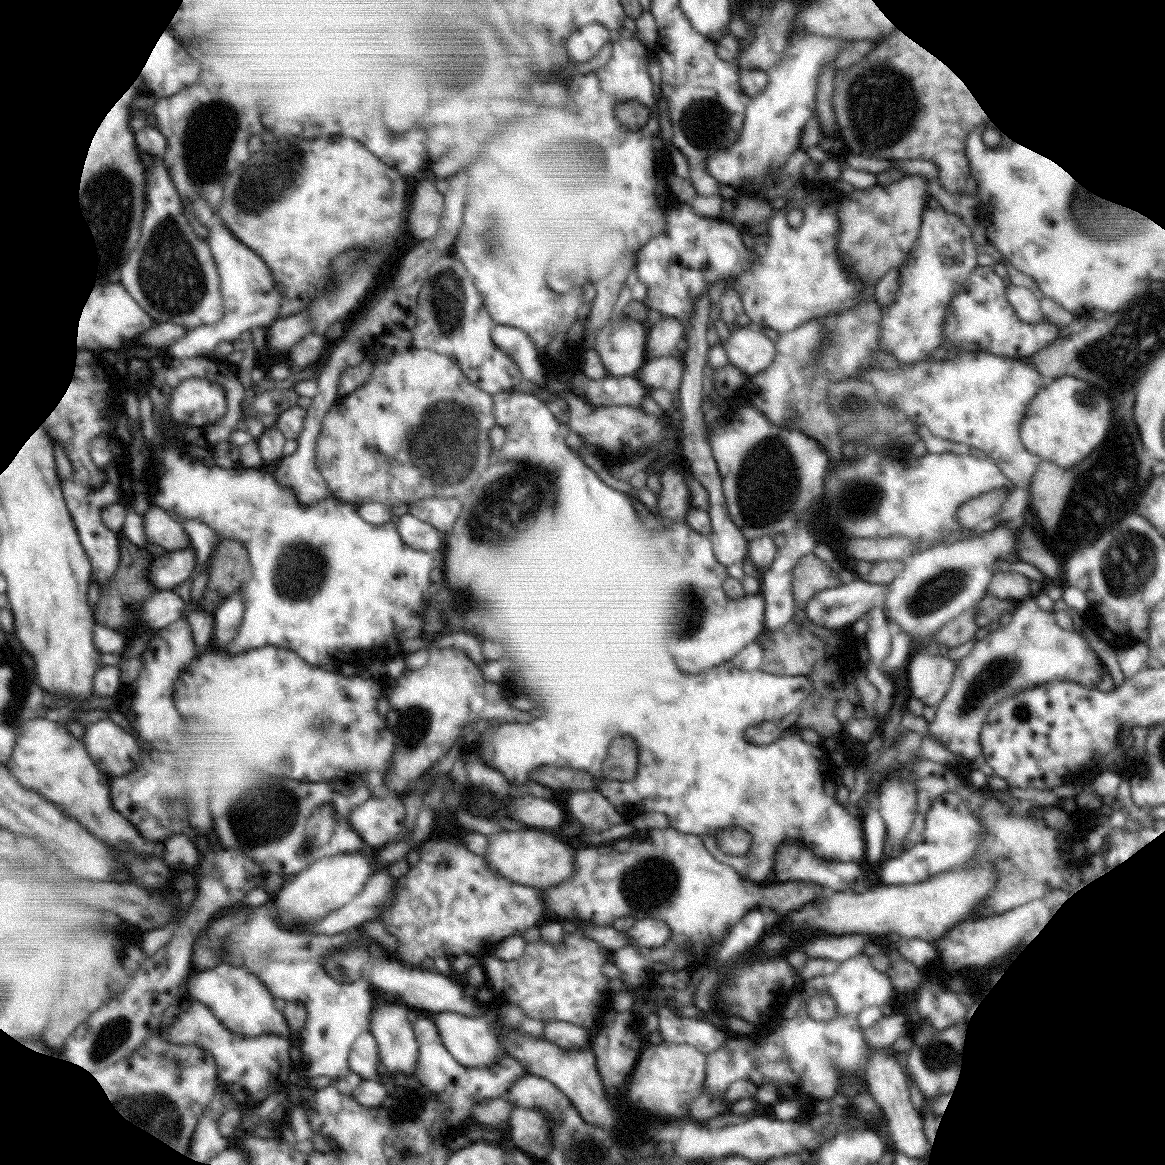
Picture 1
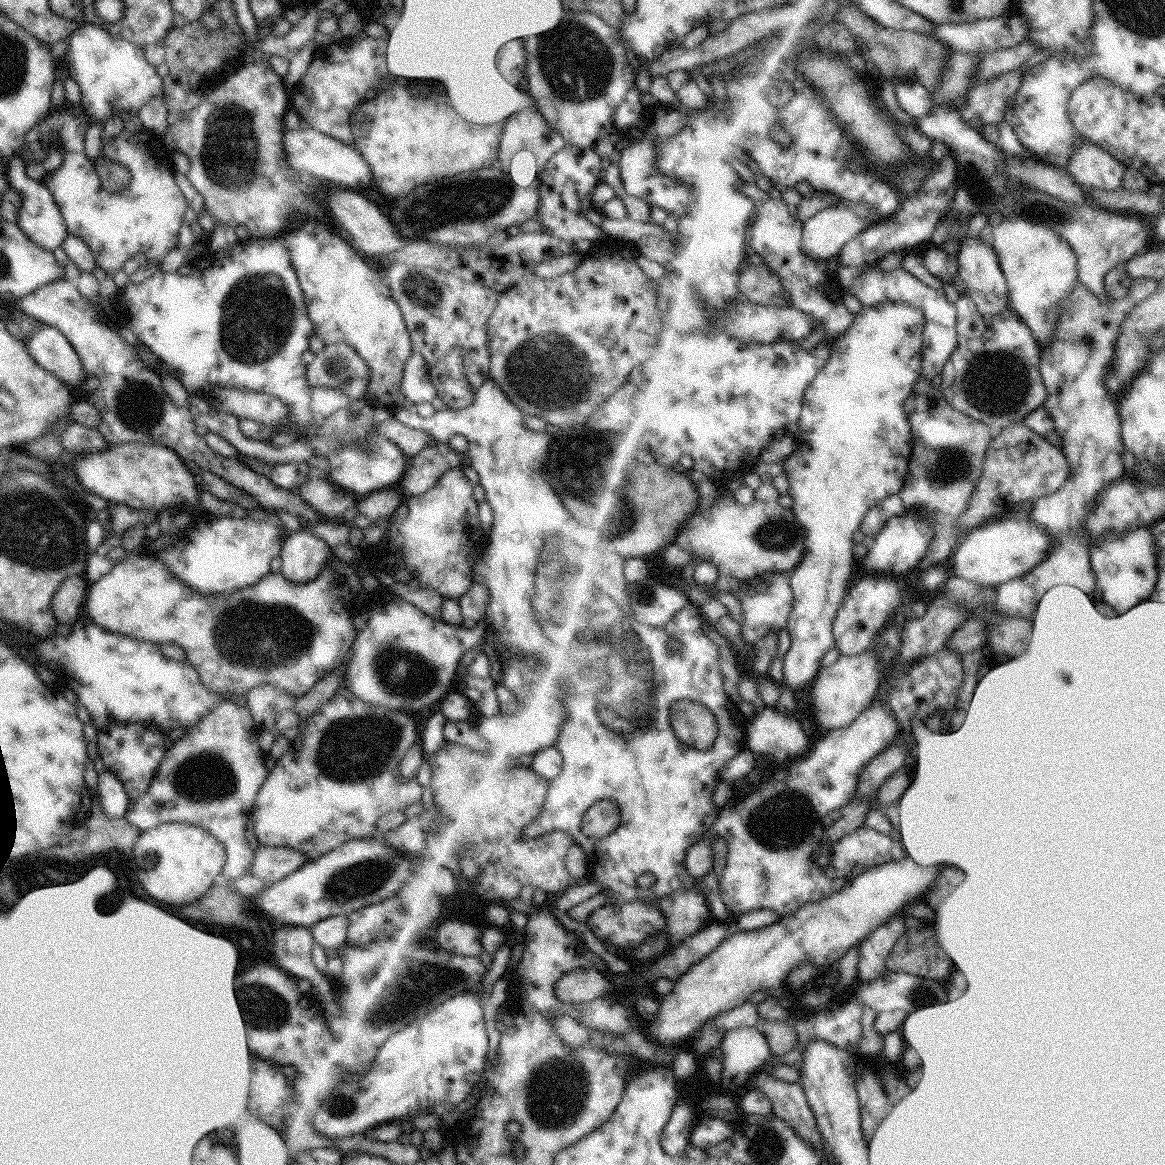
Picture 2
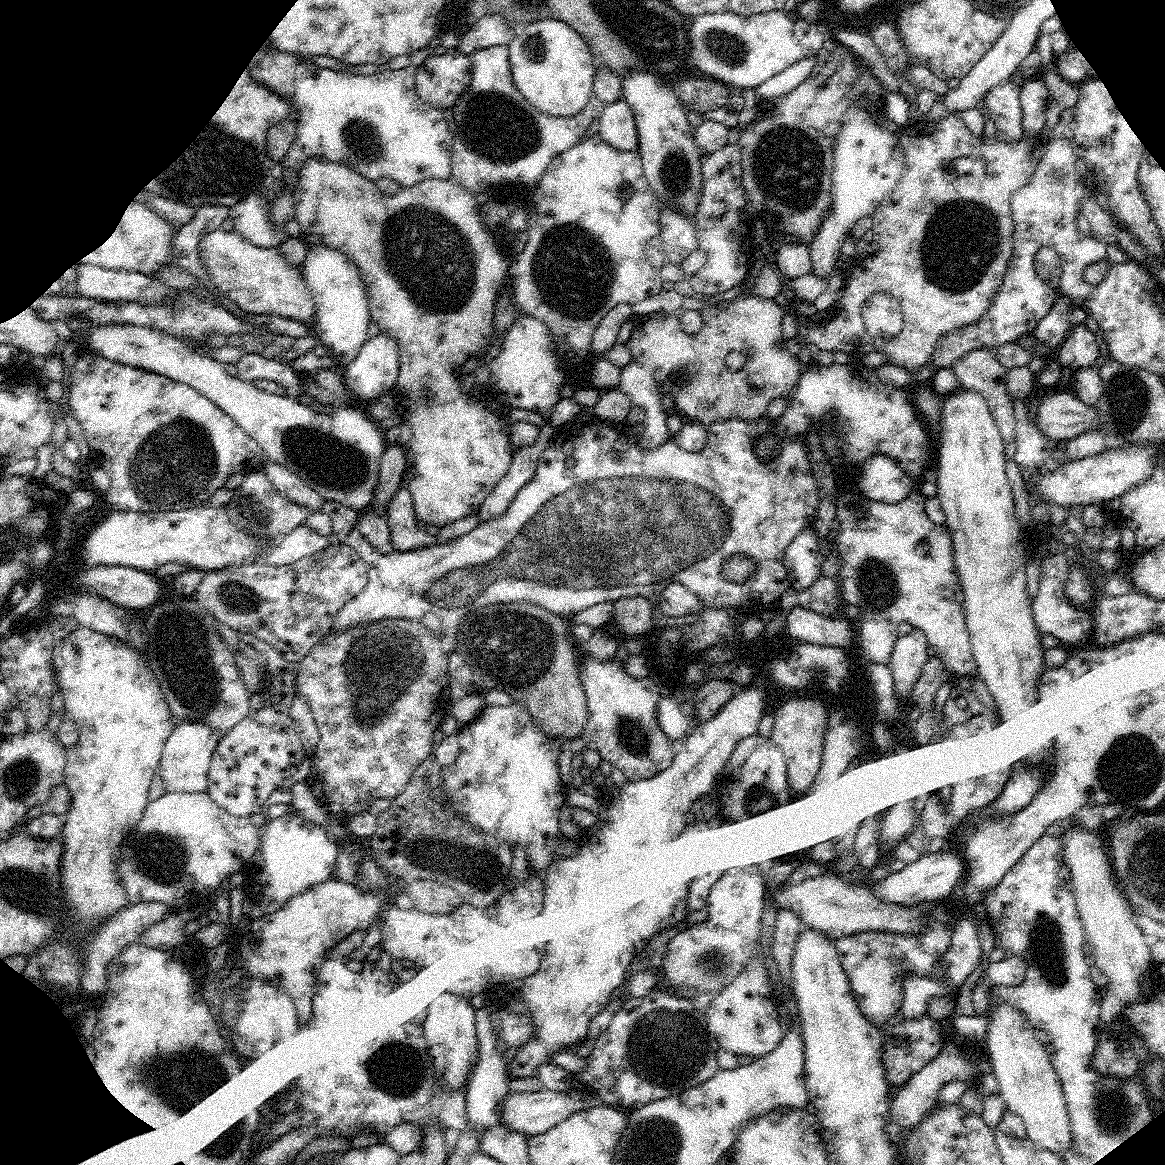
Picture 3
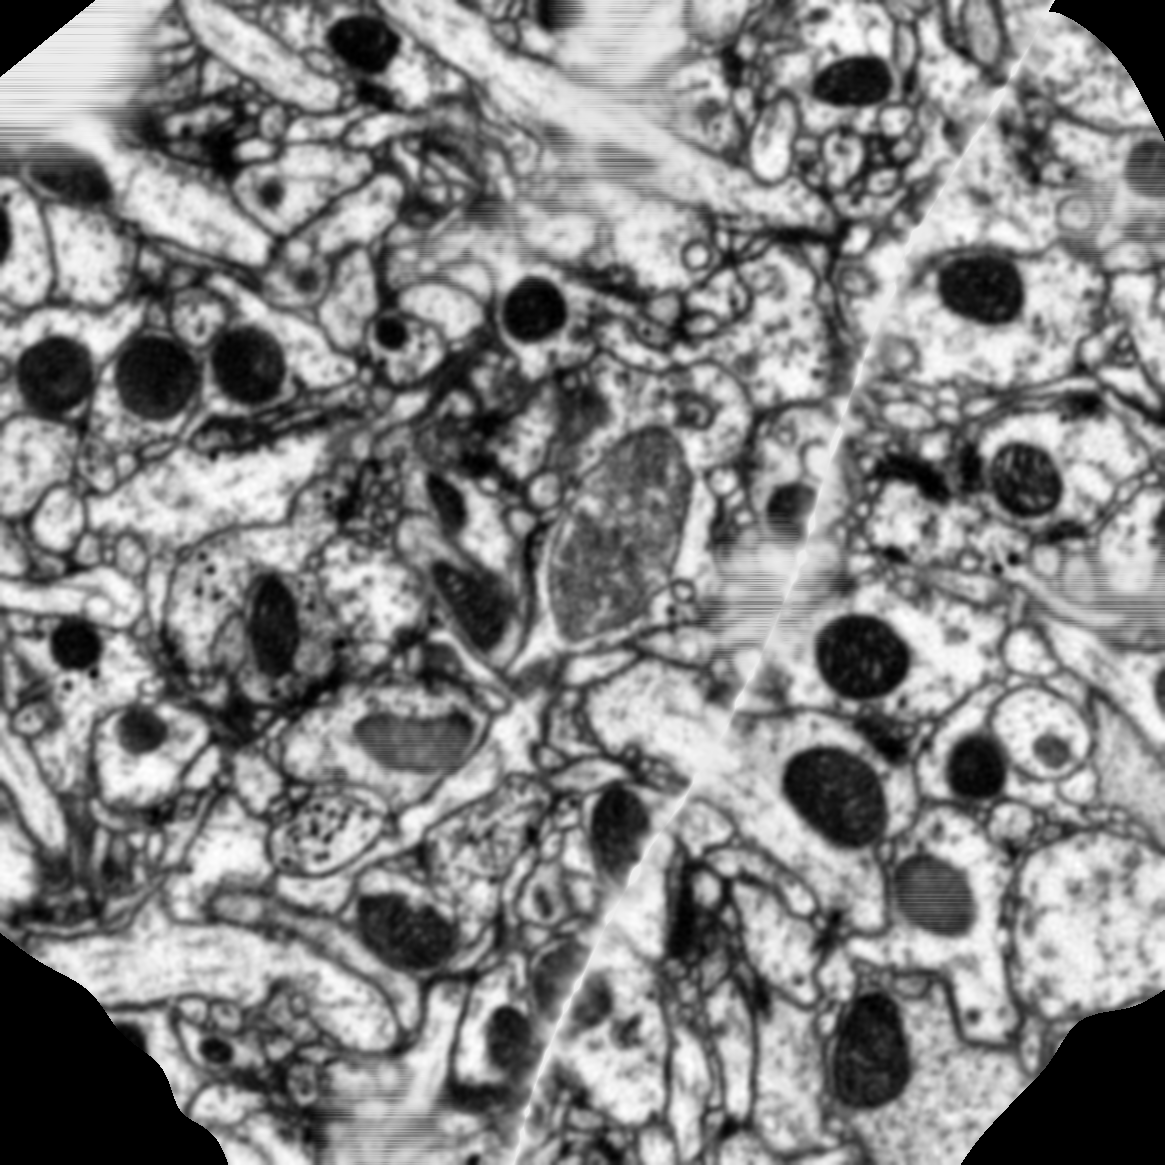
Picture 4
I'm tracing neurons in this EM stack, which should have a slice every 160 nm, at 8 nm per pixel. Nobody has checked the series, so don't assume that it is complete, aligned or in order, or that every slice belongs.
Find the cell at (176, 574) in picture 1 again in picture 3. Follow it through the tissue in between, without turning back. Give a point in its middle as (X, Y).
(447, 1027)

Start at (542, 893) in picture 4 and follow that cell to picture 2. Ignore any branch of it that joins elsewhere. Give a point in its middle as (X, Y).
(339, 366)

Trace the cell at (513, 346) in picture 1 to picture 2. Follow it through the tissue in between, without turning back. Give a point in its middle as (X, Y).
(416, 384)

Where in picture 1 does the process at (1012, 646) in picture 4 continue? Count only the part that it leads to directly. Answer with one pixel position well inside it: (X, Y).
(973, 511)

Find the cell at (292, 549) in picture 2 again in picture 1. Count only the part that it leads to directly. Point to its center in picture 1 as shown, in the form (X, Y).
(748, 352)

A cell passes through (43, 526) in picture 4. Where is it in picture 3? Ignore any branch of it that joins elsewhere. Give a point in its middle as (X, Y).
(530, 1112)

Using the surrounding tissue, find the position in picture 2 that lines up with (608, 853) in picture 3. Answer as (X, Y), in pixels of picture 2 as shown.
(826, 446)

